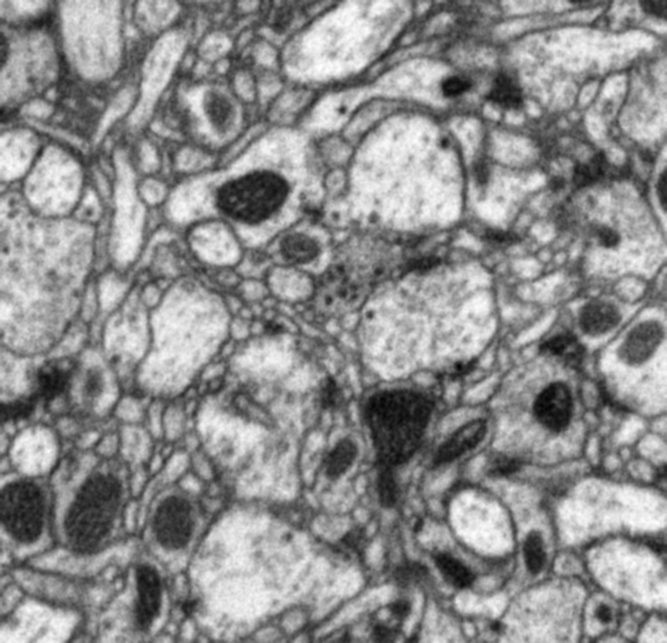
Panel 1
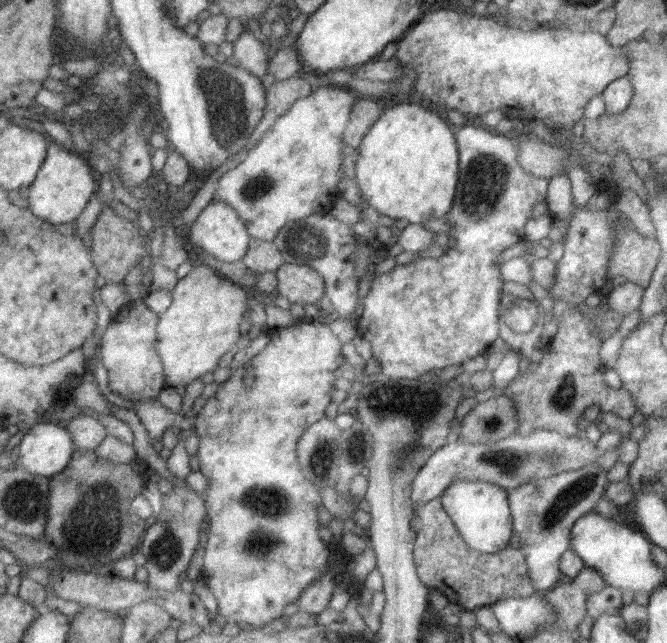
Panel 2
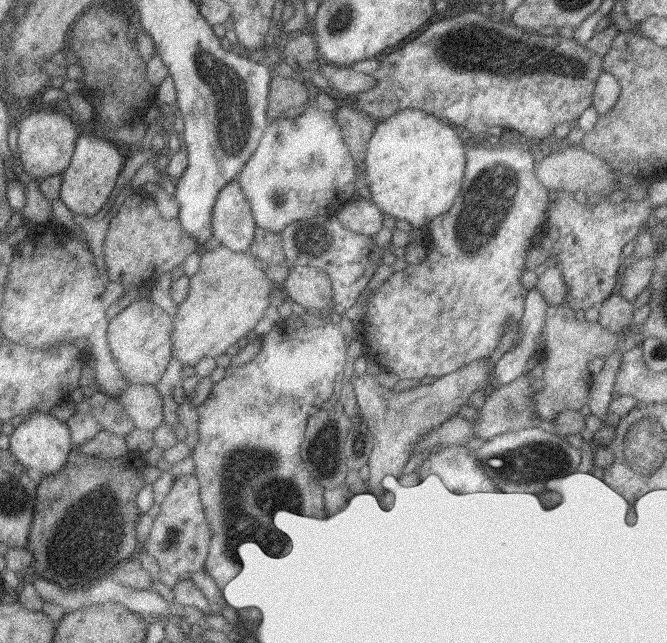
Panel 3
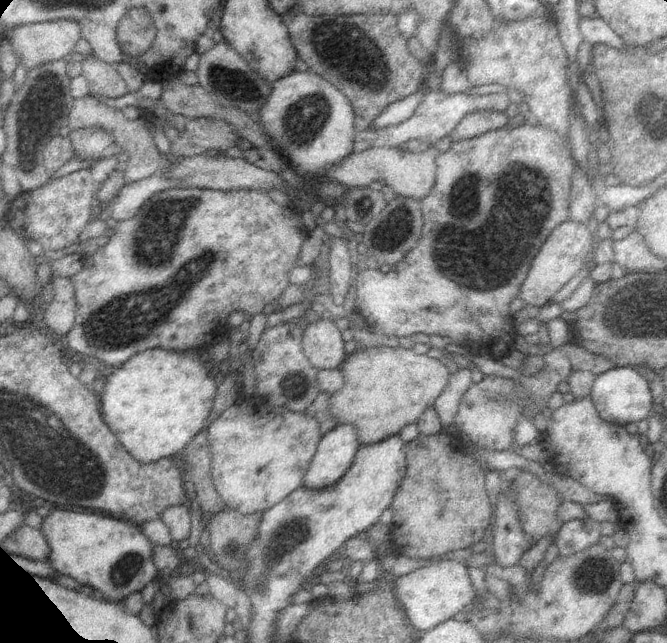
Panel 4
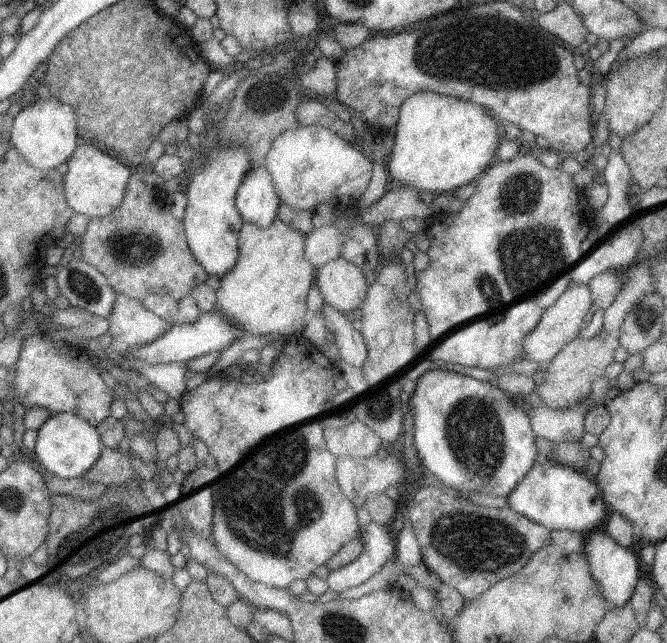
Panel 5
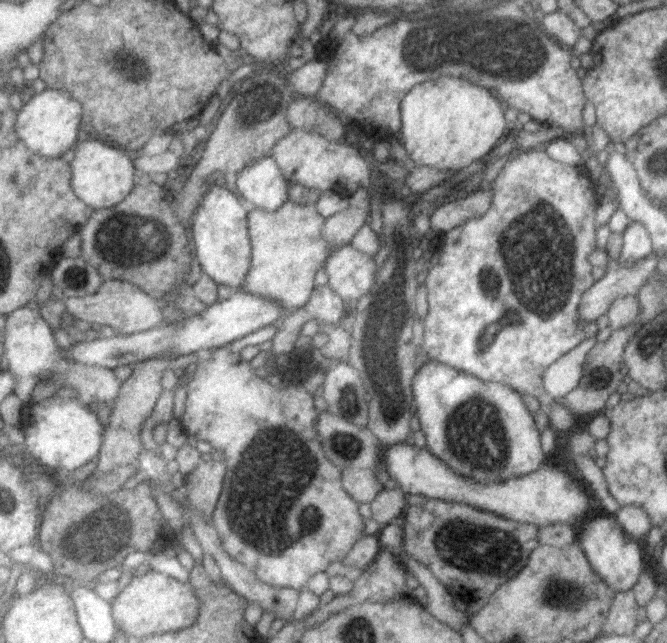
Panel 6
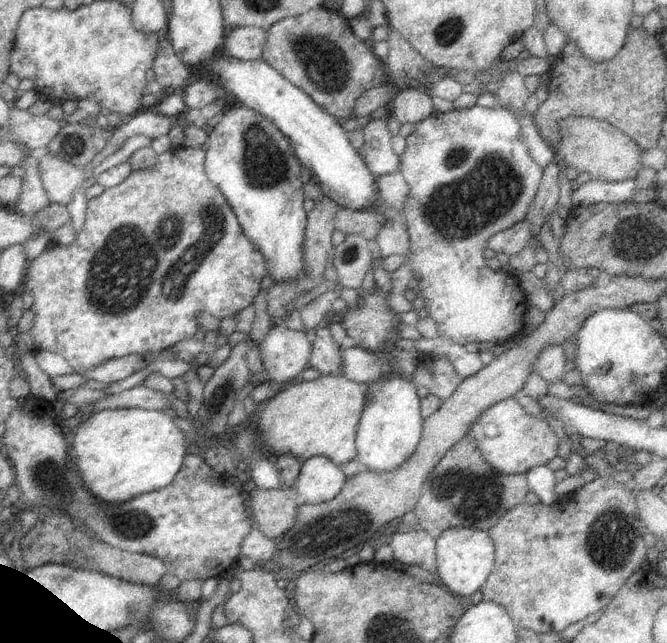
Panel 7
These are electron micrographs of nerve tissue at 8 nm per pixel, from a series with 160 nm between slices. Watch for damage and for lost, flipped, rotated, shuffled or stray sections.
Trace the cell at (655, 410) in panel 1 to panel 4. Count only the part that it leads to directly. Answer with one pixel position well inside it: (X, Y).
(106, 80)

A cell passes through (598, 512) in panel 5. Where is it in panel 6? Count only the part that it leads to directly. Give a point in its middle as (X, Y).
(544, 497)

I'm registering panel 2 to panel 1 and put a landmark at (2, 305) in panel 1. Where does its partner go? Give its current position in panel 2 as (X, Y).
(0, 314)

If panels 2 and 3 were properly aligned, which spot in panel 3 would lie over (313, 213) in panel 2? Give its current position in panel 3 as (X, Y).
(312, 214)

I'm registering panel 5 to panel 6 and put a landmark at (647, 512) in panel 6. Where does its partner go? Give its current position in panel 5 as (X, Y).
(644, 507)

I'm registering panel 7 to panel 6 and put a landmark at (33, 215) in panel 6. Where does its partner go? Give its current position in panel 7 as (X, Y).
(550, 556)

